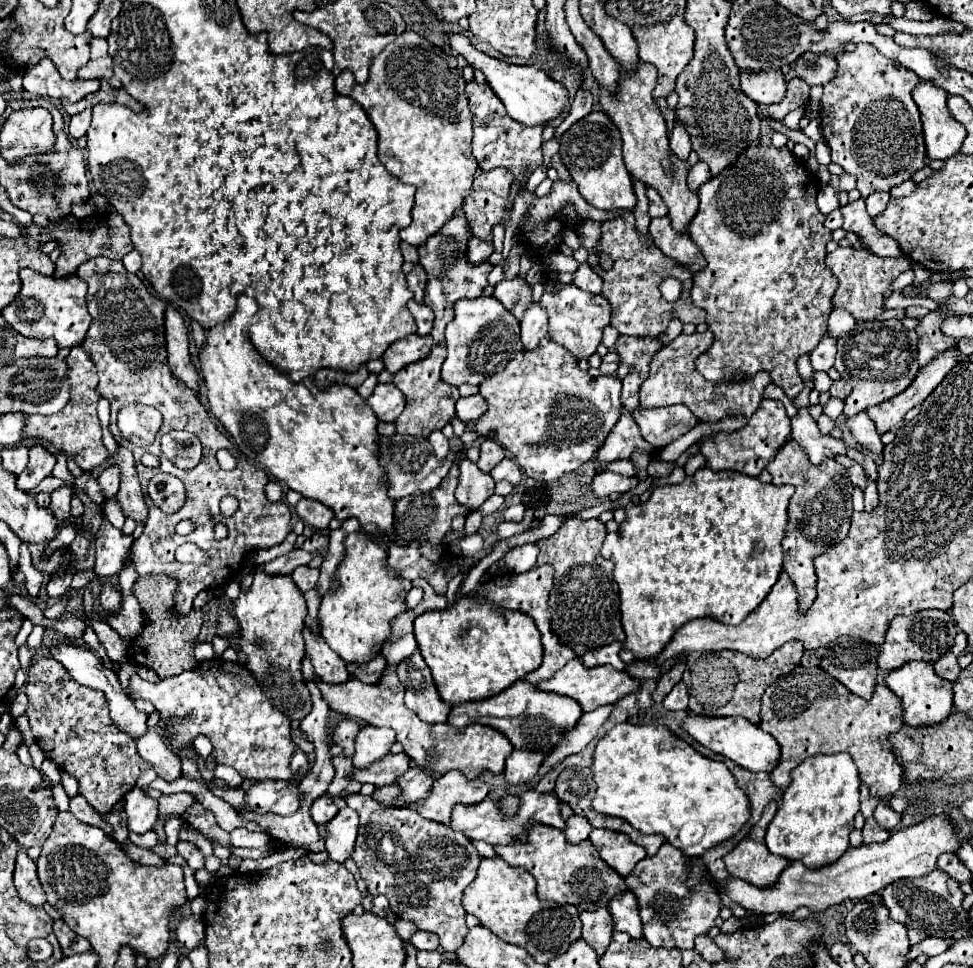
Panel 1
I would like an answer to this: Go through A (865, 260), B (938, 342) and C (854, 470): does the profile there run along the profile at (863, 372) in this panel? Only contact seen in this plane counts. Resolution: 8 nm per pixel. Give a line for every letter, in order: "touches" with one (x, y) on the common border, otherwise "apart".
A: touches (867, 320)
B: touches (916, 348)
C: apart

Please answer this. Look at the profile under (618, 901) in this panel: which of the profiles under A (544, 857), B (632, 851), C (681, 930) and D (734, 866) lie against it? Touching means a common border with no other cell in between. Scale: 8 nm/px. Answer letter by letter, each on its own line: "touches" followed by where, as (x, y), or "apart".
A: touches (615, 895)
B: apart
C: touches (637, 910)
D: apart

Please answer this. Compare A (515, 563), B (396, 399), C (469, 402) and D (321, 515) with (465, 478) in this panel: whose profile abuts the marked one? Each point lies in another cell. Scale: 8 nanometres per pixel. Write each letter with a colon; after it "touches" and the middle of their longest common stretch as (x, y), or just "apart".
A: apart
B: apart
C: apart
D: apart

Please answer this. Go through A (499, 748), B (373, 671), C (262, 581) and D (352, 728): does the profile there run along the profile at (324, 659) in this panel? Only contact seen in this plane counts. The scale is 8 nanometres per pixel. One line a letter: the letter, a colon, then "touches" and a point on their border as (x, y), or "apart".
A: touches (319, 677)
B: touches (347, 670)
C: touches (303, 639)
D: apart

